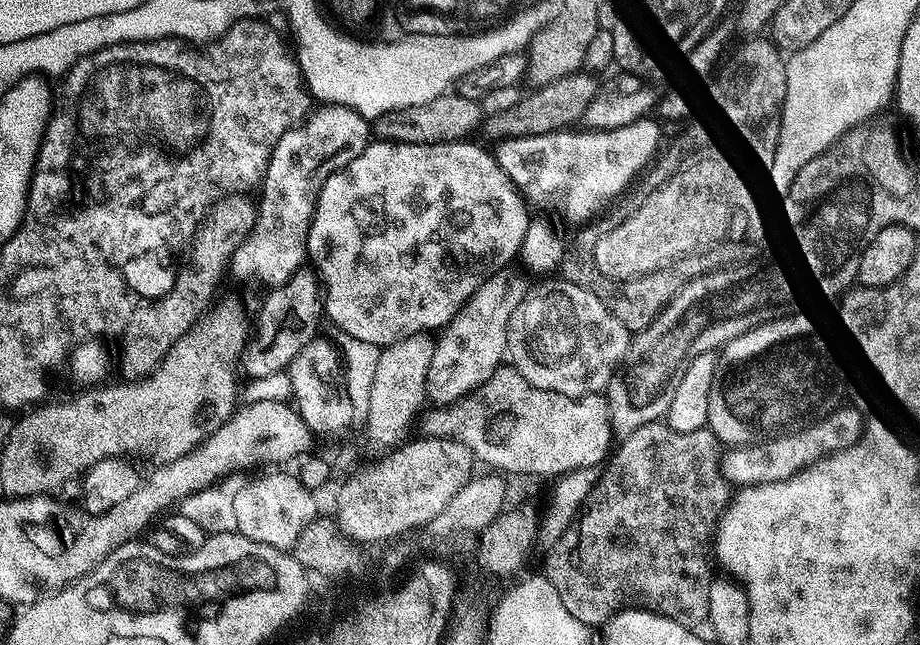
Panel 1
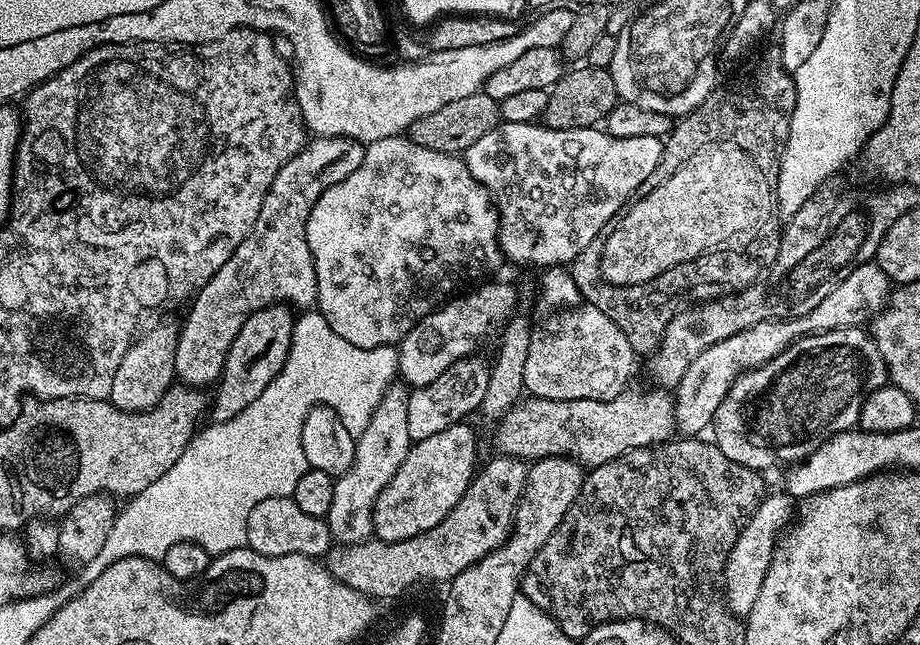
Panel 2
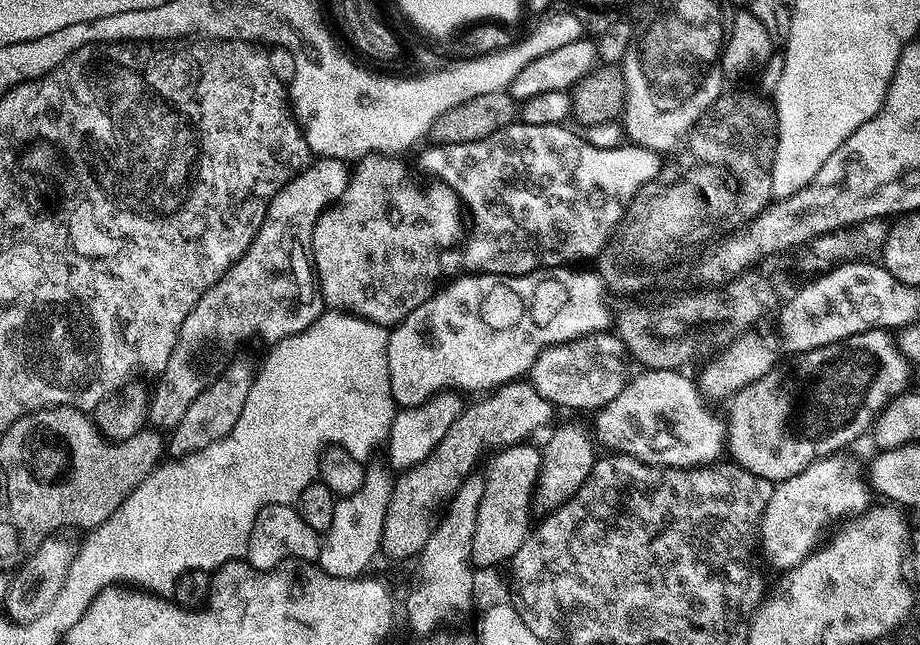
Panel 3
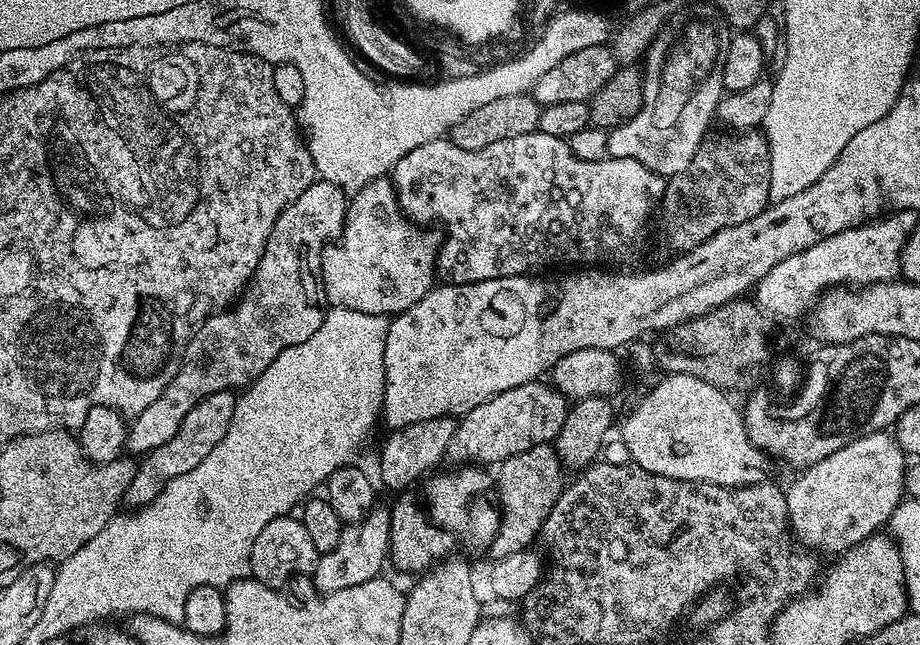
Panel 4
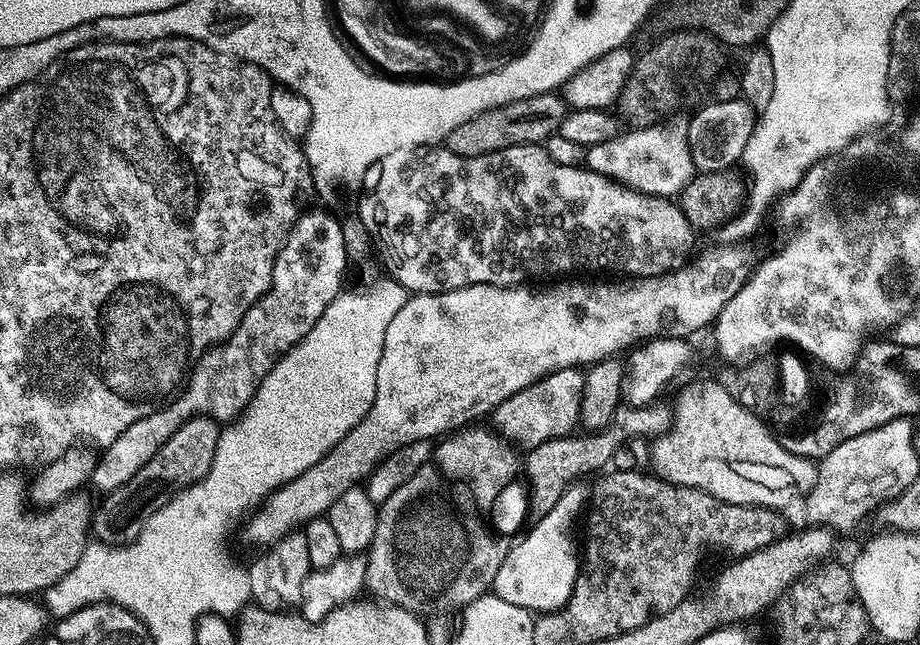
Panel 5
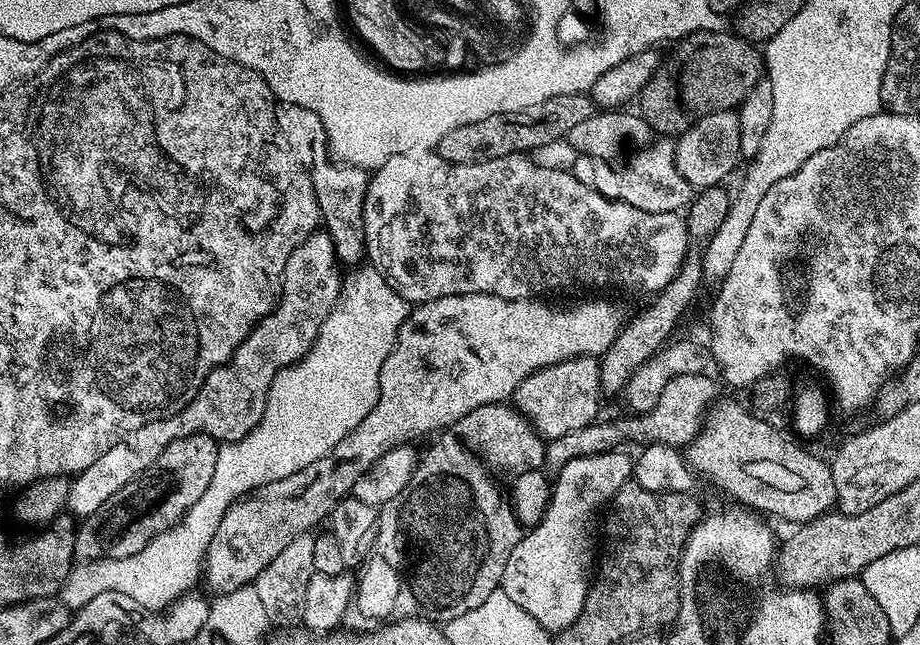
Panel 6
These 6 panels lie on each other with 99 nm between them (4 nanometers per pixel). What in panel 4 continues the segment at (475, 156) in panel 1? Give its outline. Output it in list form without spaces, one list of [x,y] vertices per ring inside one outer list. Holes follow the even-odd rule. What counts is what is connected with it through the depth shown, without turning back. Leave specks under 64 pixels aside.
[[[379,178],[369,181],[368,184],[361,184],[360,189],[351,193],[340,239],[324,246],[320,277],[324,280],[327,303],[337,308],[389,318],[414,307],[434,287],[438,276],[436,255],[440,252],[442,236],[439,231],[427,231],[430,230],[417,226],[400,209],[396,188],[391,179]]]

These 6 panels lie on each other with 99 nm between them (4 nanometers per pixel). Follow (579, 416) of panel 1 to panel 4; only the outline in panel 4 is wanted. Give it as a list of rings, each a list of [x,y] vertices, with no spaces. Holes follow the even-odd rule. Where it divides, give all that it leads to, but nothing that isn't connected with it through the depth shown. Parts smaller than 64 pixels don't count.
[[[685,372],[663,378],[633,406],[620,428],[631,463],[666,478],[727,488],[763,484],[771,477],[773,461],[750,442],[743,411],[727,391]]]

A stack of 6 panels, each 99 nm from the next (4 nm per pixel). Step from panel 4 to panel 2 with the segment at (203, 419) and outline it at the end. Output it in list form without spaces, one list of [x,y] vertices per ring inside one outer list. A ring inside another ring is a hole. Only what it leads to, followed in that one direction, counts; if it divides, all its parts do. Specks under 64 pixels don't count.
[[[271,304],[250,314],[250,318],[242,322],[242,330],[238,330],[238,338],[234,338],[230,350],[224,356],[224,368],[214,385],[216,397],[213,395],[210,400],[213,421],[229,420],[242,414],[242,410],[246,410],[246,406],[250,406],[250,402],[254,402],[254,398],[258,398],[258,394],[262,394],[262,390],[274,382],[288,357],[295,326],[296,316],[286,304]]]

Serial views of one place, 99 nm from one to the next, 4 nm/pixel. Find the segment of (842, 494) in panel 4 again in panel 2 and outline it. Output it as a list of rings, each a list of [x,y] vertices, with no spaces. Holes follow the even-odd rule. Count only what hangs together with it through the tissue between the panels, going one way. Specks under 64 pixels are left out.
[[[785,493],[767,495],[747,520],[746,526],[739,532],[738,541],[726,558],[726,566],[722,577],[722,595],[728,609],[741,618],[747,618],[750,610],[754,610],[754,602],[762,591],[762,578],[766,578],[766,570],[770,570],[772,555],[776,553],[776,545],[789,525],[794,514],[794,504]],[[789,518],[789,520],[788,520]]]

